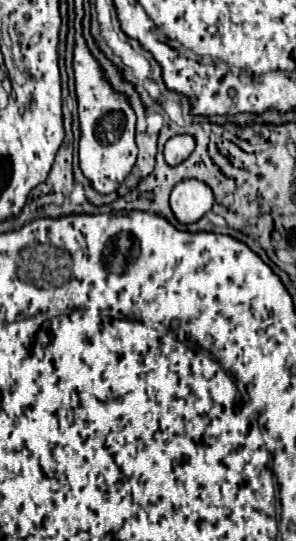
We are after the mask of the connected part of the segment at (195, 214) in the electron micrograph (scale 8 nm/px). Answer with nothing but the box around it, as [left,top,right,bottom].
[170,179,214,225]

